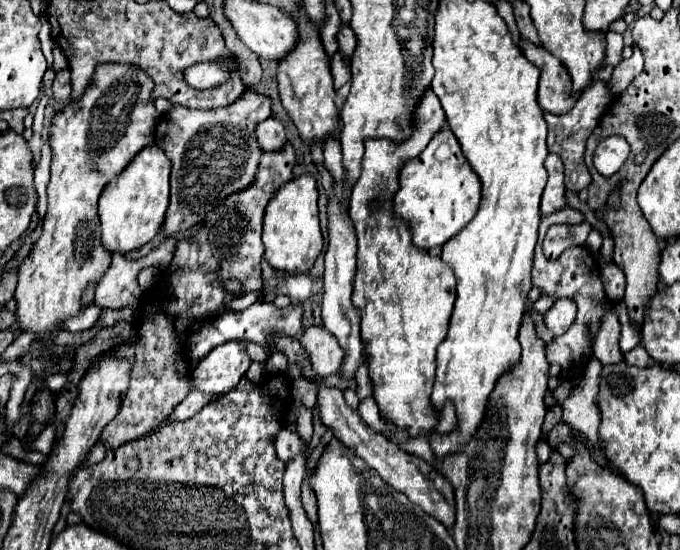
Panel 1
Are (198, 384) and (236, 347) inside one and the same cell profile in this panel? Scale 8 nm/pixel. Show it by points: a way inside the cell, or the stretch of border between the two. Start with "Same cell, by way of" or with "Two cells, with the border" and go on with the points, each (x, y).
Same cell, by way of (226, 380)

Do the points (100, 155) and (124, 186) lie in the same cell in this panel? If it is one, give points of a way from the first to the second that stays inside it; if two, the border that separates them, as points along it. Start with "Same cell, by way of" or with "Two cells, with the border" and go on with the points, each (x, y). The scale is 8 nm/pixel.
Two cells, with the border (99, 217), (99, 199), (103, 191), (110, 182), (115, 181), (124, 172), (128, 164), (131, 164), (132, 160), (145, 148)

